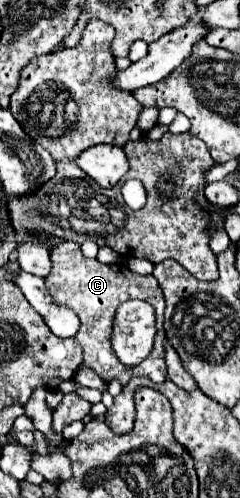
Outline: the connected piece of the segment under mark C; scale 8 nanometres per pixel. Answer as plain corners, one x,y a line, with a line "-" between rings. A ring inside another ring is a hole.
61,242
59,246
53,248
51,252
51,262
53,270
47,276
47,288
51,288
51,296
59,300
59,304
71,308
79,318
81,318
81,330
79,330
79,344
83,348
83,362
91,366
105,382
111,382
113,378
119,378
121,384
125,384
131,376
147,376
153,382
163,382
167,378
167,368
165,368
165,332
163,332
163,310
165,310
165,300
163,292
153,276
139,276
131,272
125,264
101,264
95,258
85,258
79,244
75,242
-
129,298
139,298
149,302
155,308
155,318
157,318
157,334
153,342
153,350
149,358
145,358
139,366
135,368
123,368
119,364
115,352
111,352
111,324
115,310
119,304
123,304

